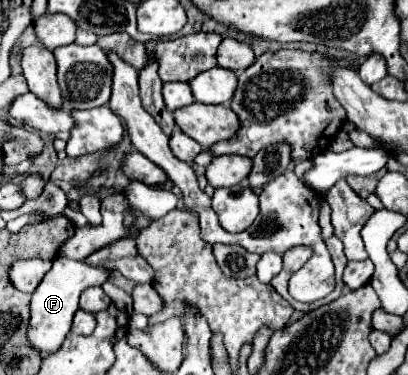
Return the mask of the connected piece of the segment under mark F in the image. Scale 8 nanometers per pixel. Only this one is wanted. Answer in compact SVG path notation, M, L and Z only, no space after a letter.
M57 257L53 261L51 271L43 277L43 281L39 283L39 287L35 289L33 297L31 297L31 317L29 317L29 325L27 325L27 341L29 347L35 349L39 355L51 355L55 351L59 351L59 347L63 345L73 315L79 309L79 295L93 285L103 285L109 279L109 271L101 269L101 267L93 267L87 265L85 261L75 261L69 257Z

